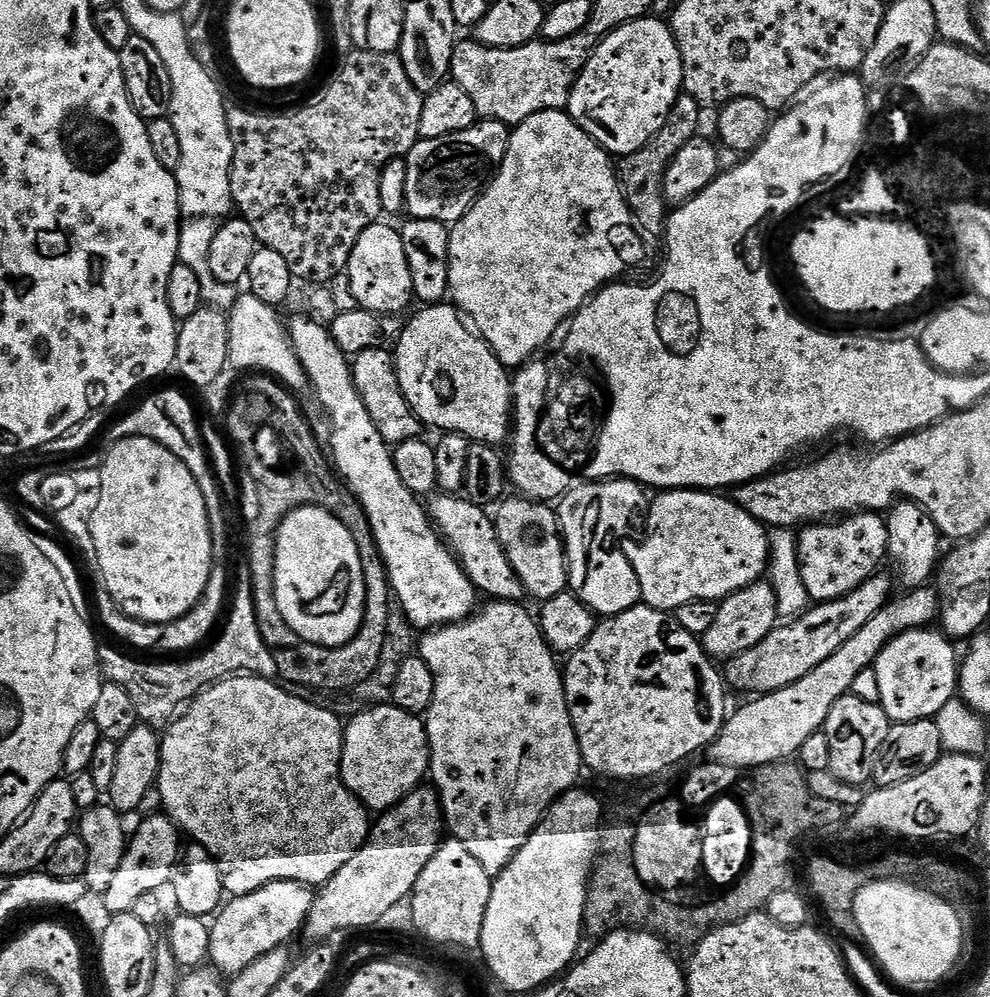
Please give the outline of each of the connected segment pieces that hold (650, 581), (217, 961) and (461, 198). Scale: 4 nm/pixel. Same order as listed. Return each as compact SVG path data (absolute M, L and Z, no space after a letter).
M677 488L675 490L664 490L652 504L652 509L648 512L648 529L644 532L644 541L636 548L636 553L631 553L630 559L634 566L634 574L638 578L640 587L640 598L649 608L657 608L659 612L675 613L675 608L684 608L687 604L692 604L695 600L713 600L719 602L725 596L733 596L738 590L750 584L755 584L767 573L768 570L768 534L769 529L755 520L742 506L736 504L735 499L726 497L724 494L717 494L712 490L697 490L694 488Z
M272 880L255 888L250 894L231 897L215 913L210 924L212 933L208 960L211 967L220 974L235 974L245 969L250 962L260 958L262 954L281 947L288 942L284 940L301 931L305 920L308 919L313 899L314 892L309 885L299 884L293 880Z
M477 119L468 129L442 137L419 139L409 150L404 169L406 190L402 201L414 220L437 220L454 226L484 191L508 149L509 125L497 120Z

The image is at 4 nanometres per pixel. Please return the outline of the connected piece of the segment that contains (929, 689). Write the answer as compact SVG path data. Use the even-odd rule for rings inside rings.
M927 627L902 632L893 637L880 653L876 655L874 669L878 682L879 705L885 716L893 724L914 722L915 720L931 720L946 706L946 702L954 699L958 688L958 652L952 649L953 641L943 631L930 631Z

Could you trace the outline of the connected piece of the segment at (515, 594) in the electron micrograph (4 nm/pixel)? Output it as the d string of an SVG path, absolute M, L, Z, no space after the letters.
M436 494L426 504L428 519L432 521L441 540L452 550L453 556L460 563L465 575L476 587L477 593L486 595L492 600L506 600L520 602L526 593L520 579L514 574L508 559L504 554L504 547L496 534L496 526L491 515L488 516L481 505L465 498L460 494Z

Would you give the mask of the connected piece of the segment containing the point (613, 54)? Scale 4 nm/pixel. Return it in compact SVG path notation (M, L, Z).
M652 19L629 20L603 37L568 95L566 111L572 121L616 158L631 156L651 143L682 95L684 63L676 39L665 21Z

